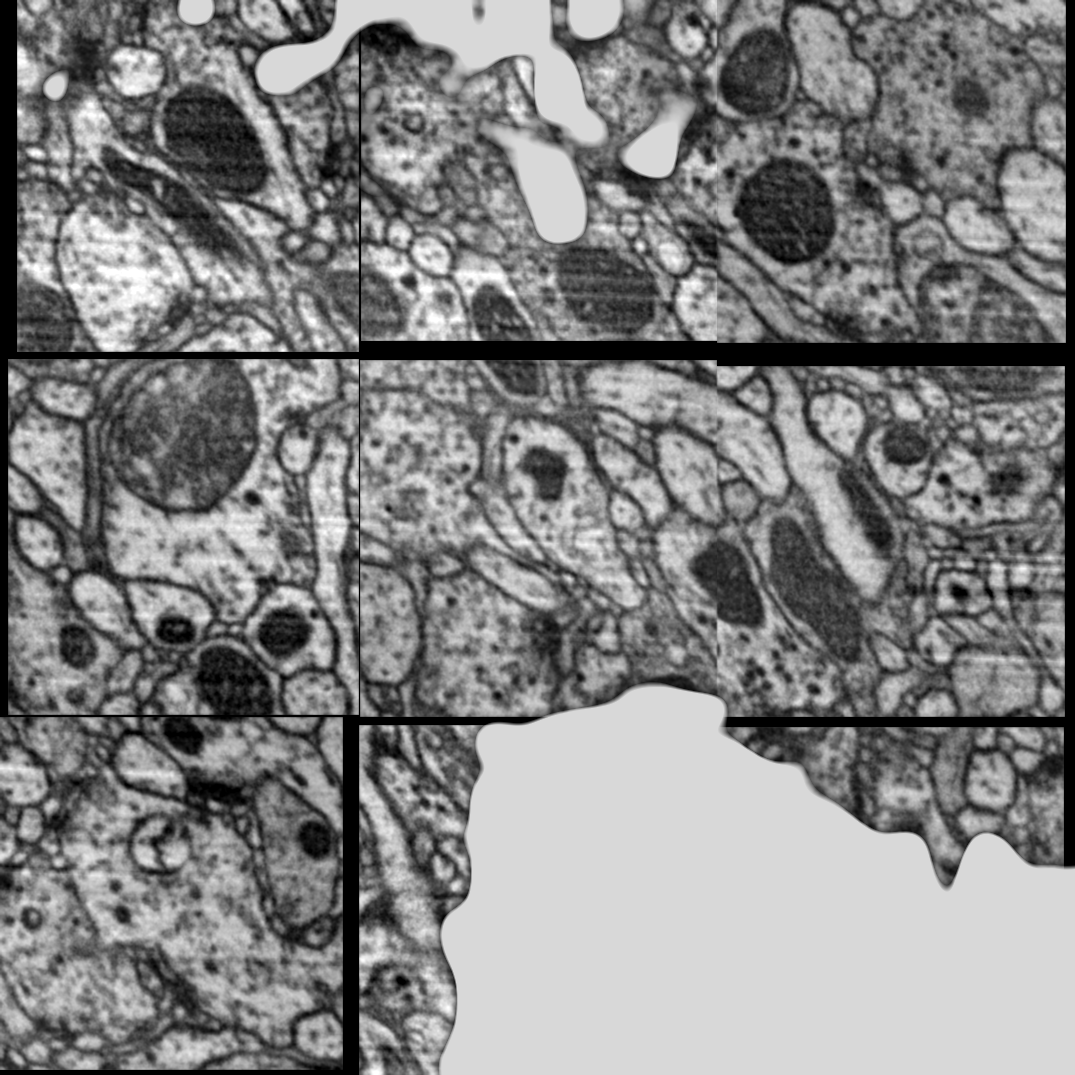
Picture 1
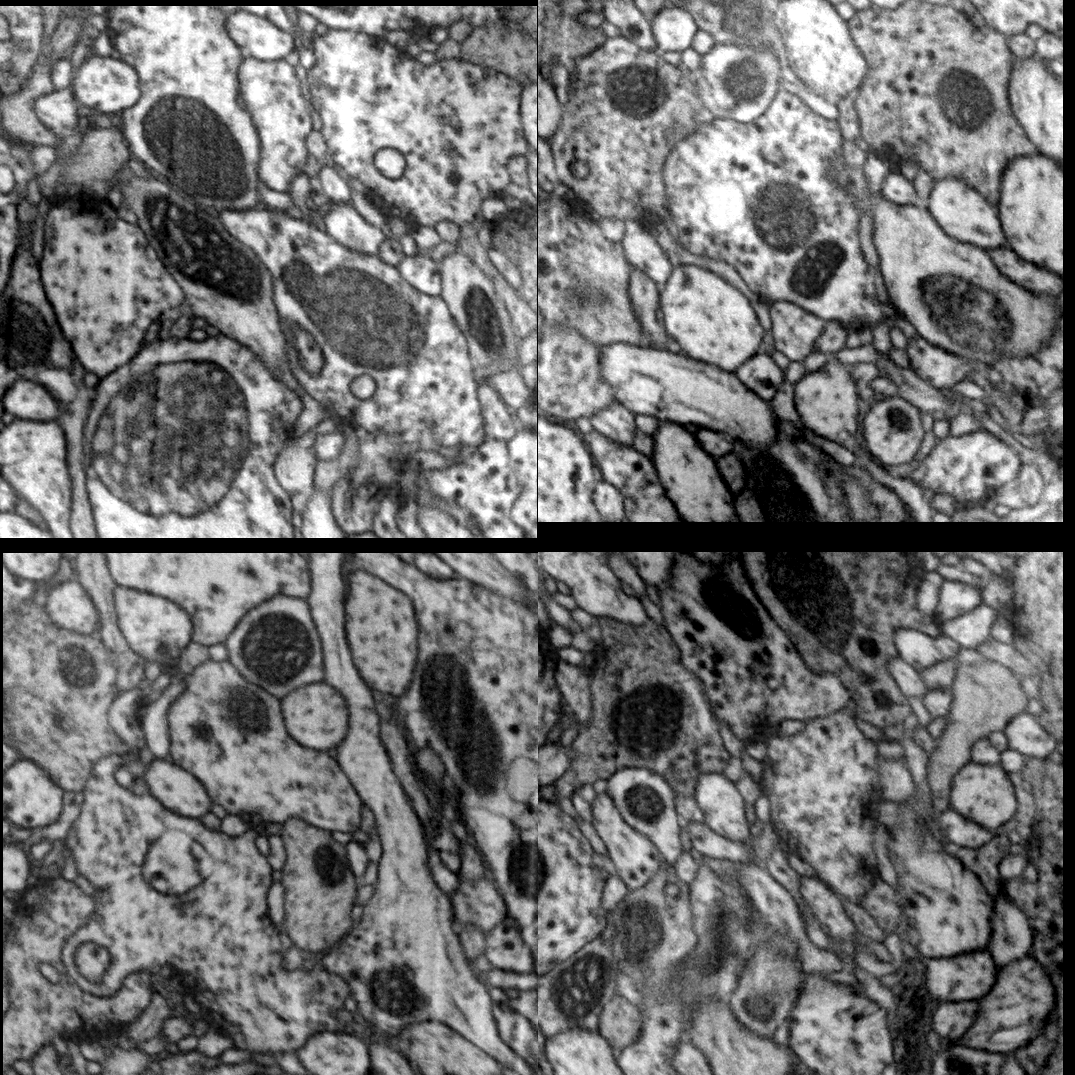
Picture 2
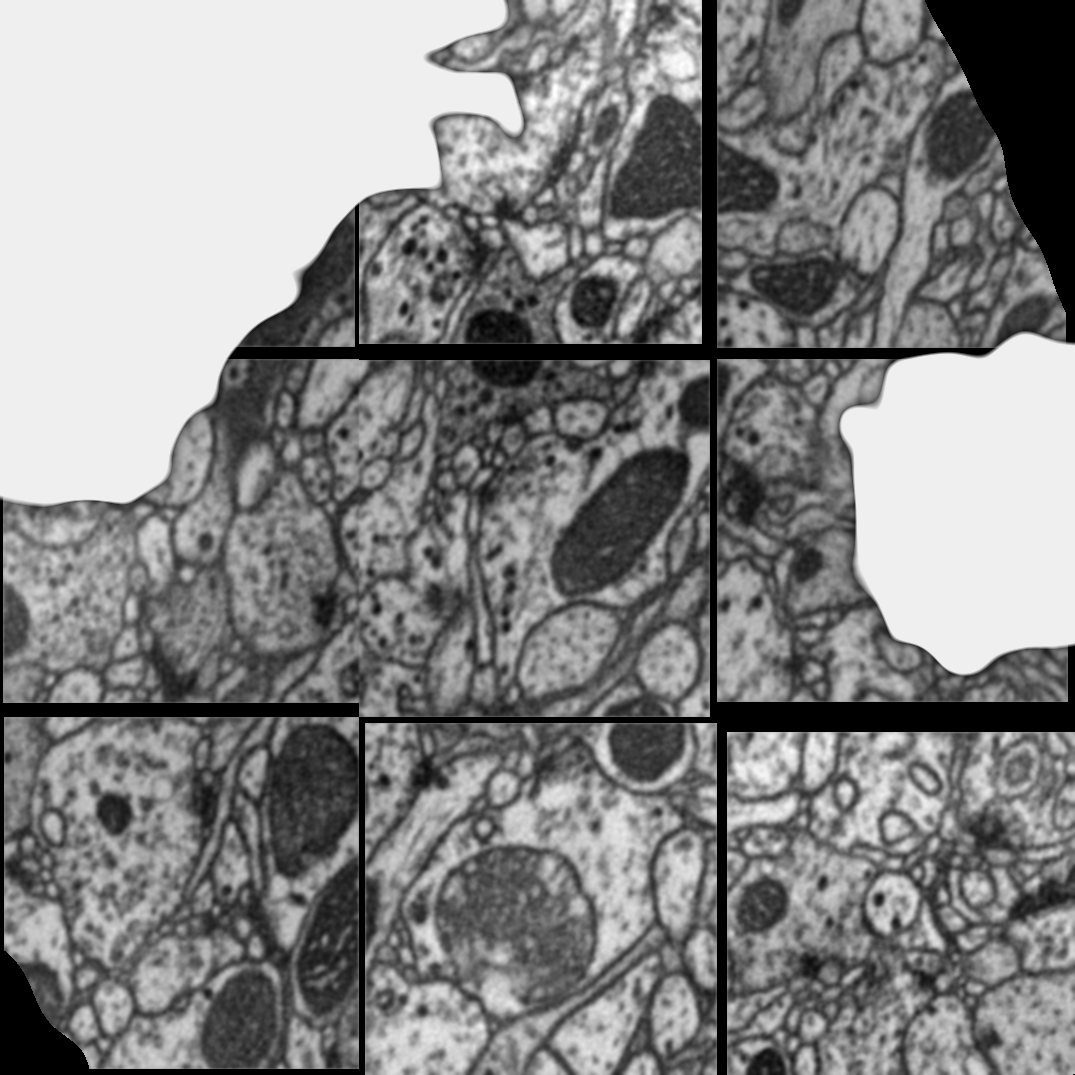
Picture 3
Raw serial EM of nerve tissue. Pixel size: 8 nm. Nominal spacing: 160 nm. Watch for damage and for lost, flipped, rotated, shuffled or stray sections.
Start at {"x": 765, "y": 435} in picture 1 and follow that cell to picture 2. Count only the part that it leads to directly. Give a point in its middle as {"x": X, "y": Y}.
{"x": 673, "y": 389}

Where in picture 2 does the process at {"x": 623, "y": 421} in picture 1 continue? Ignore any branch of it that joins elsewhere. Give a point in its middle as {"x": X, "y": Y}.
{"x": 616, "y": 422}

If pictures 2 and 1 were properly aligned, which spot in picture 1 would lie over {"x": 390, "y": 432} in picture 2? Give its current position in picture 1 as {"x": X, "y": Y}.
{"x": 392, "y": 427}

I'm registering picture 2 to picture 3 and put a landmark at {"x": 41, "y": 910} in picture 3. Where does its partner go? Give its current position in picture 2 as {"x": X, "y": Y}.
{"x": 385, "y": 20}

